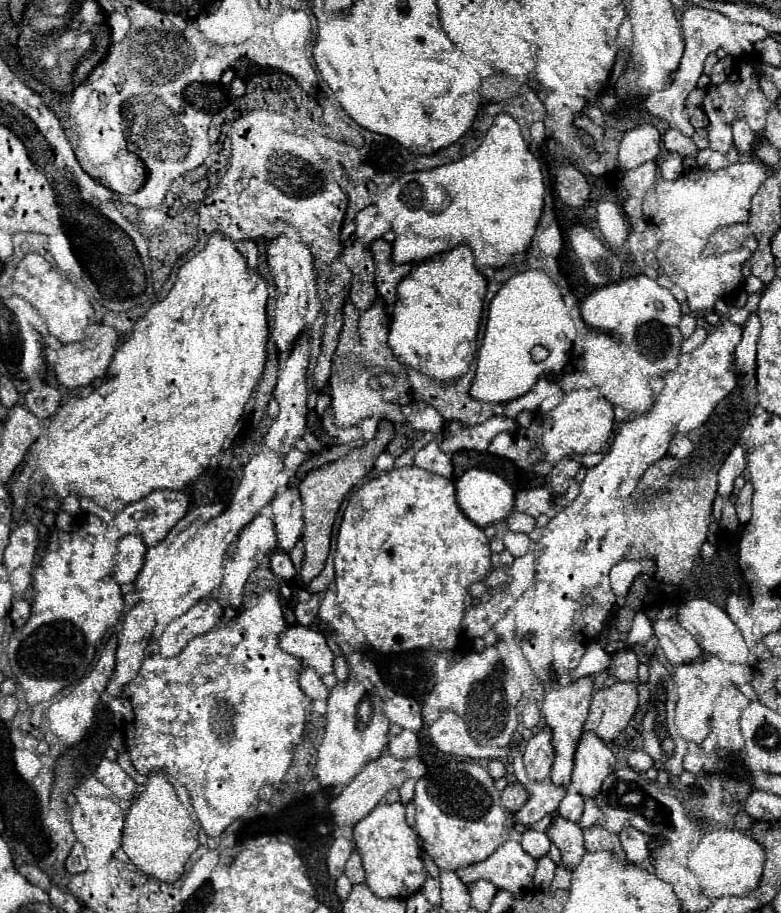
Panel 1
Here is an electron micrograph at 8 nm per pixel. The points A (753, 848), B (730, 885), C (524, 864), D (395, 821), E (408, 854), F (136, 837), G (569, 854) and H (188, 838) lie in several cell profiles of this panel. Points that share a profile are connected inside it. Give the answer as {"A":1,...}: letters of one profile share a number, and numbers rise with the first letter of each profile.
{"A":1,"B":1,"C":2,"D":3,"E":3,"F":4,"G":5,"H":4}

